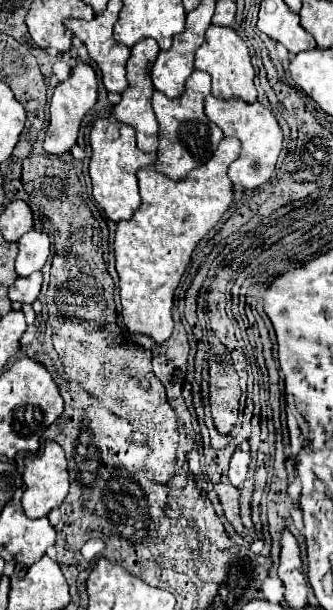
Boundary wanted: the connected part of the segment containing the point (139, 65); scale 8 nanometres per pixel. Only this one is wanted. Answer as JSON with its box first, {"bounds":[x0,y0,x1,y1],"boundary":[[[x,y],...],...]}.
{"bounds":[111,39,159,153],"boundary":[[[141,39],[141,41],[137,41],[137,45],[131,47],[131,55],[129,55],[129,61],[127,61],[127,83],[129,83],[129,87],[125,89],[125,93],[121,93],[121,101],[117,105],[113,105],[113,109],[111,109],[111,113],[117,121],[127,123],[135,129],[137,147],[145,153],[157,151],[159,125],[157,125],[155,113],[151,109],[151,93],[153,93],[155,87],[153,87],[151,77],[149,77],[151,65],[157,59],[157,55],[159,55],[159,45],[157,45],[155,39]]]}

